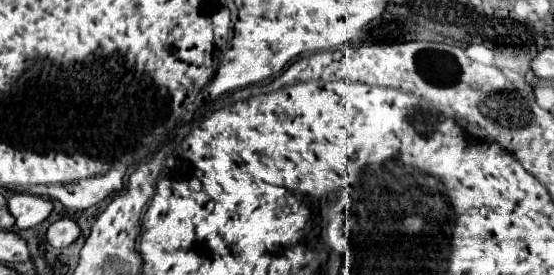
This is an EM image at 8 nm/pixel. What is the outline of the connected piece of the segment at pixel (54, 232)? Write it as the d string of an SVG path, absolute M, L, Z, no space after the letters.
M59 219L51 223L51 227L47 229L47 241L57 249L71 245L79 235L81 235L81 229L73 219Z

